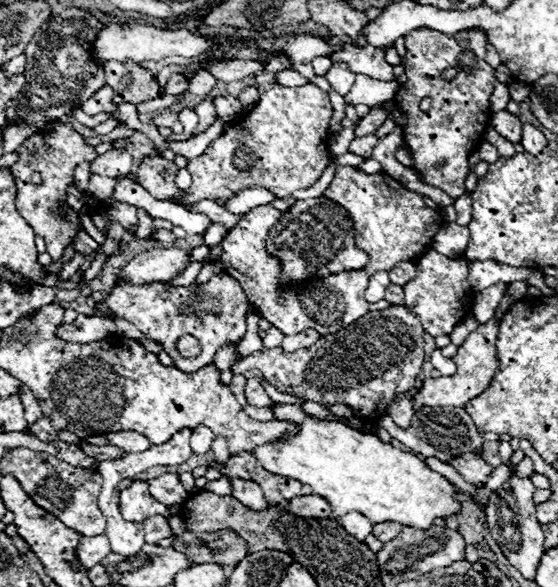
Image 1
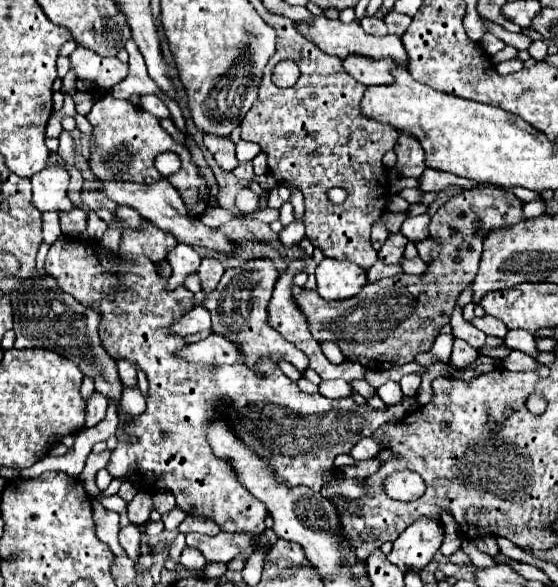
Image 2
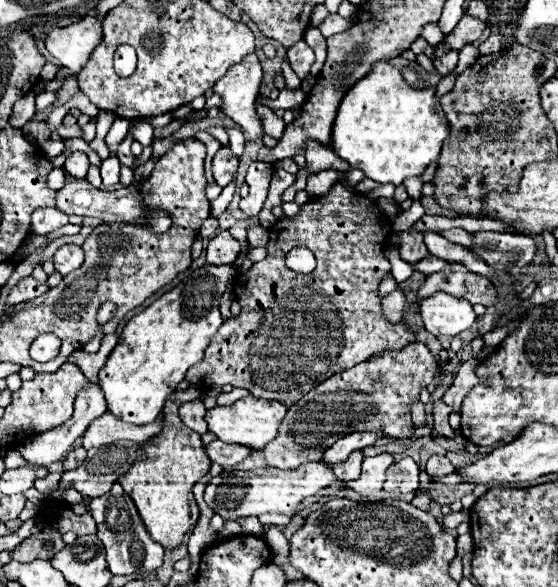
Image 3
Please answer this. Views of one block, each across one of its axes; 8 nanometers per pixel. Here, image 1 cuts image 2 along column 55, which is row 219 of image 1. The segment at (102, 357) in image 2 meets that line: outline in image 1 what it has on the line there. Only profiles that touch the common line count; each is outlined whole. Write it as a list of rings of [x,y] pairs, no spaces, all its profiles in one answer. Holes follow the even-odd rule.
[[[320,196],[310,200],[298,200],[280,220],[280,226],[270,230],[270,236],[282,244],[266,244],[266,252],[280,262],[282,286],[290,282],[306,282],[310,278],[324,278],[330,274],[360,270],[368,262],[368,254],[354,246],[354,222],[350,214],[334,200]]]

